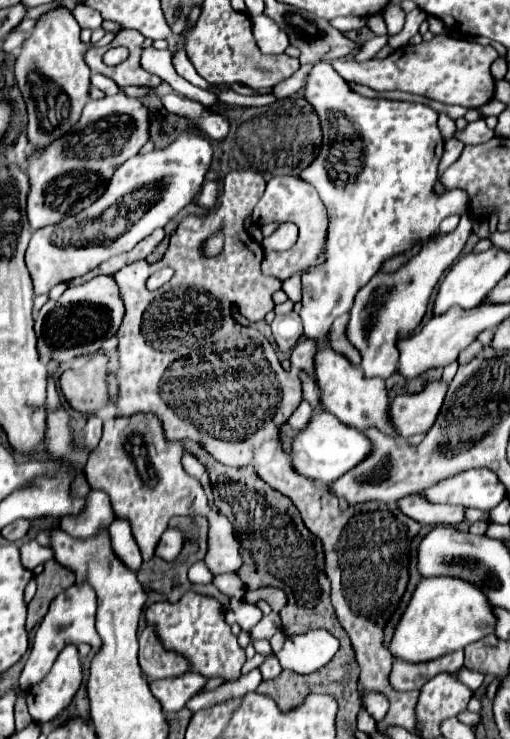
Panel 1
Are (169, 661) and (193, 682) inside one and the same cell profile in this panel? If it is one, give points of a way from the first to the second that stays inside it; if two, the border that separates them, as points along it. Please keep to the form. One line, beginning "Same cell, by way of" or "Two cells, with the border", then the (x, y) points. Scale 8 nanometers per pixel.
Two cells, with the border (149, 680), (171, 679), (174, 677), (187, 675), (190, 671), (192, 671)

